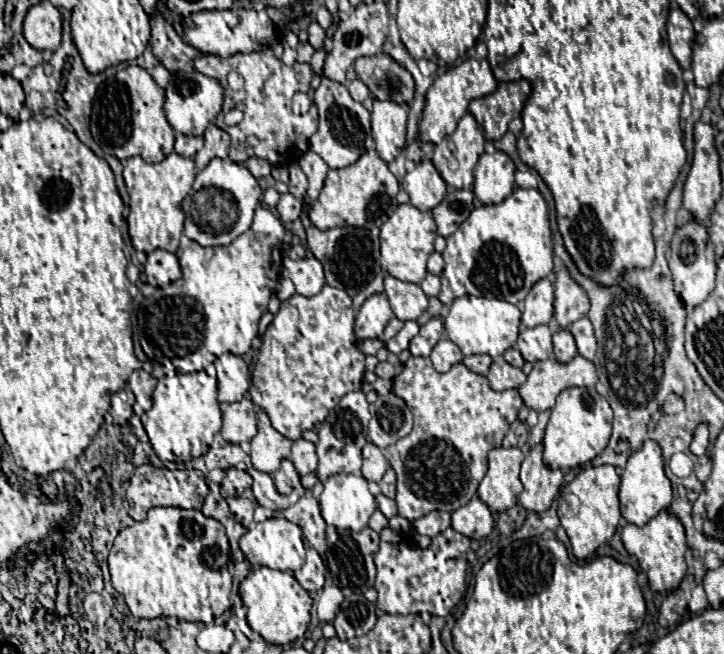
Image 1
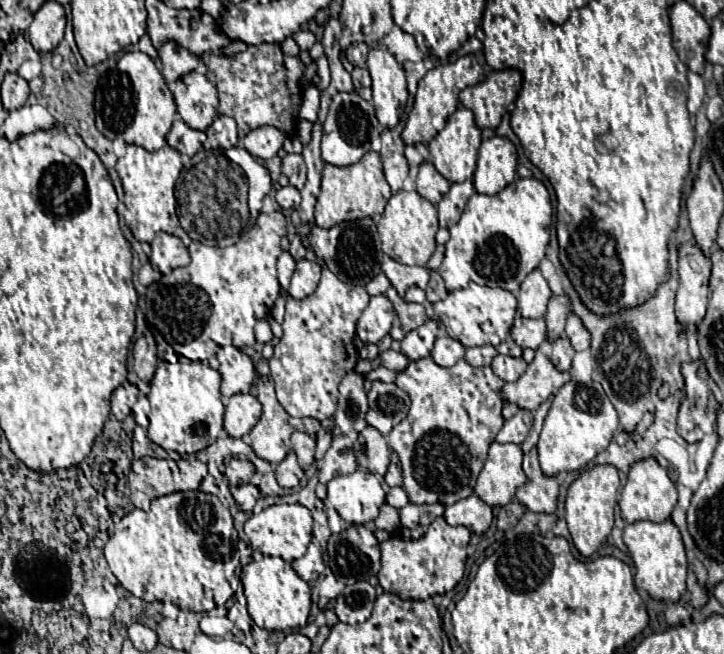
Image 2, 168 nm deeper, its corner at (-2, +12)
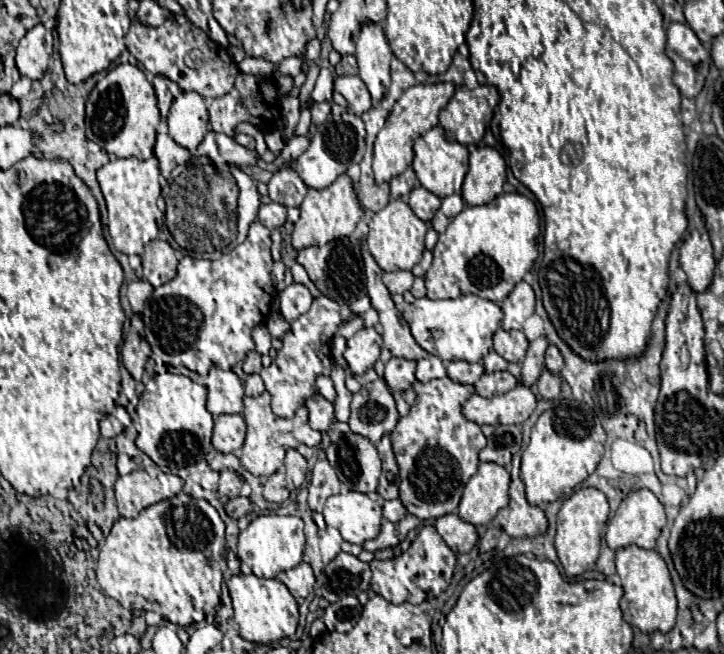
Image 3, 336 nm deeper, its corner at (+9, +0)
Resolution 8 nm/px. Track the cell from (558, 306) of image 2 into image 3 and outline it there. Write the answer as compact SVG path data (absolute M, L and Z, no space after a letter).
M542 336L538 340L534 340L530 346L528 346L528 352L526 352L526 358L524 362L520 364L522 368L522 374L520 374L520 382L524 386L534 386L536 380L540 378L540 374L544 372L544 352L548 348L548 340Z

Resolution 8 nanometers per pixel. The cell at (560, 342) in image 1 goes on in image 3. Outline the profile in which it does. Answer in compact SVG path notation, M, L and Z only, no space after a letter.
M548 370L542 372L536 386L538 386L538 392L540 392L542 400L554 400L554 398L560 396L560 380Z

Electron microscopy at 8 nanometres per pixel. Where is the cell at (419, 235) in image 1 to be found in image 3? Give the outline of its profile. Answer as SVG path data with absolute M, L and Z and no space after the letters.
M390 200L380 212L374 214L370 222L370 232L366 238L368 250L384 272L412 270L412 266L422 260L422 252L426 250L424 246L426 230L428 226L412 212L412 208L404 200Z

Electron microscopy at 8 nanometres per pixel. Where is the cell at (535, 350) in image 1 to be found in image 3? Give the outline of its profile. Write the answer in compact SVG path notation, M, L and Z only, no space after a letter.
M498 328L494 334L494 350L508 362L522 362L528 350L528 340L520 330L506 332Z

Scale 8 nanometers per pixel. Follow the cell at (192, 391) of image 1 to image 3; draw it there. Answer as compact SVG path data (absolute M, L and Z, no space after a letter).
M166 372L148 380L144 392L140 394L136 412L136 446L146 452L160 468L178 470L196 464L214 450L211 443L214 421L212 414L206 410L206 388L198 382L192 382L188 376Z

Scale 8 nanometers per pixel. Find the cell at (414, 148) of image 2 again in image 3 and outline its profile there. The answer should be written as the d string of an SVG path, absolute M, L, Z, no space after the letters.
M408 168L404 174L390 180L390 196L392 198L398 198L398 196L406 198L414 186L416 186L416 174L412 168Z

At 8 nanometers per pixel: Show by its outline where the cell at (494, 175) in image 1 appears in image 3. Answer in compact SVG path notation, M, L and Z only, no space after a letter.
M478 146L470 152L470 168L462 184L464 202L470 206L488 204L506 182L506 162L498 150L490 146Z

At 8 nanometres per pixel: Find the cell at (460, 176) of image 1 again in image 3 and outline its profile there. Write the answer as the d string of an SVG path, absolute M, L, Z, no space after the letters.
M434 126L432 130L428 130L424 136L420 136L414 142L414 162L412 168L416 172L416 178L420 180L420 184L436 194L438 198L446 198L450 194L460 192L462 188L462 180L468 172L468 150L462 144L450 142L444 136L444 130L440 126Z

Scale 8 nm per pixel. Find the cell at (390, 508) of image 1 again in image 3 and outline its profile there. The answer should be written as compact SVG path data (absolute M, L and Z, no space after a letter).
M388 500L388 502L384 502L384 518L386 520L400 522L406 514L408 514L408 510L404 508L404 504L400 500Z

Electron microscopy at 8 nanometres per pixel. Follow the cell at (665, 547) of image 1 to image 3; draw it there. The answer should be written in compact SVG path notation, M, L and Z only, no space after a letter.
M628 546L616 552L616 572L622 580L624 596L620 600L622 618L644 634L662 632L668 634L676 622L676 596L670 580L670 572L656 550L642 550Z

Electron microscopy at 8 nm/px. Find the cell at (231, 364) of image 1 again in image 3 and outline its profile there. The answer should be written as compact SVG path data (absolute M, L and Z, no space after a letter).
M212 368L204 380L204 386L208 388L208 410L212 416L242 412L244 386L232 370Z

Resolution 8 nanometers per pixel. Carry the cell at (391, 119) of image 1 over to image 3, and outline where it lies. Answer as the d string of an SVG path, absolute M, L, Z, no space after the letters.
M366 22L356 42L356 60L360 68L360 78L372 94L374 104L378 104L380 96L384 96L384 92L388 90L392 56L394 54L390 52L382 24Z

